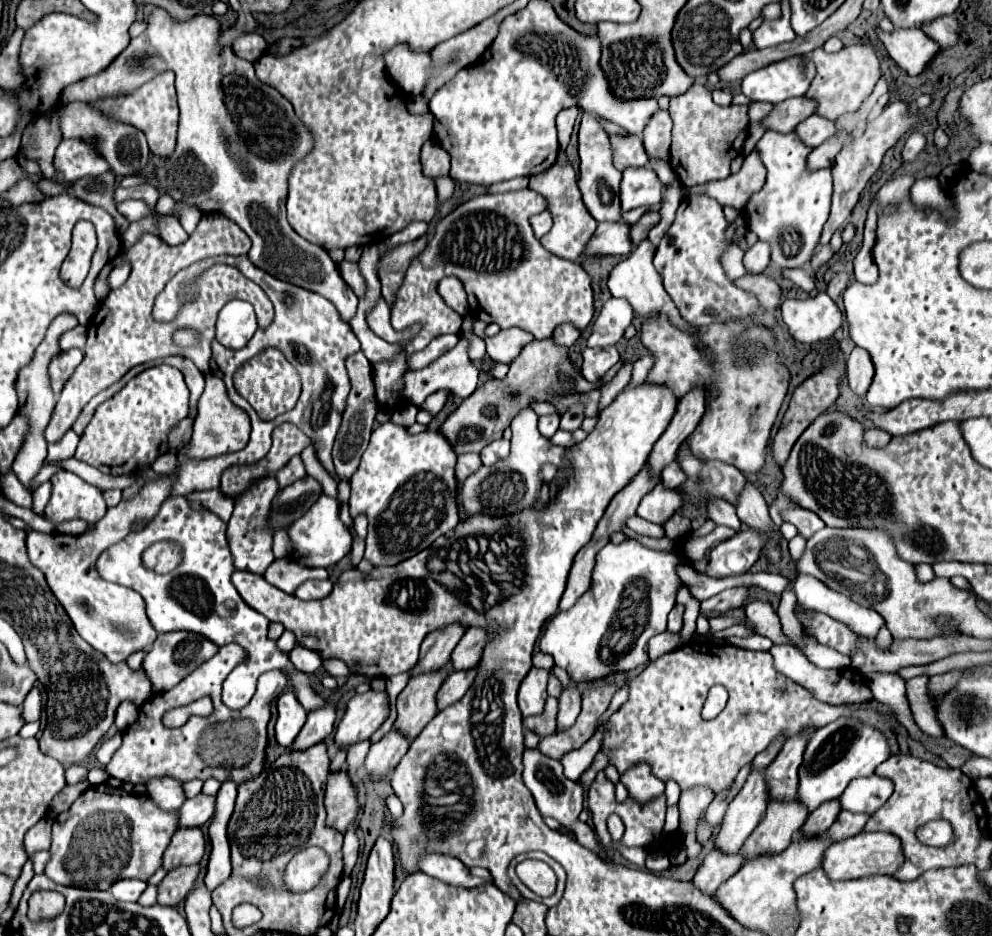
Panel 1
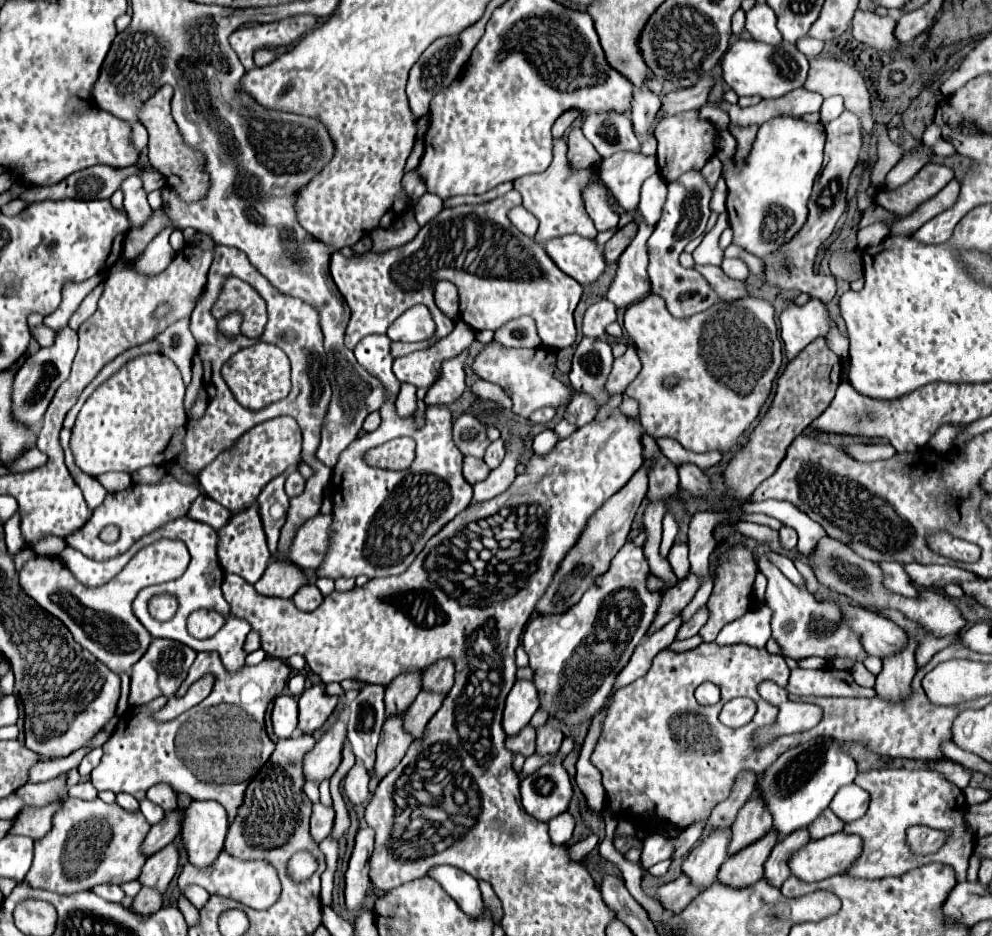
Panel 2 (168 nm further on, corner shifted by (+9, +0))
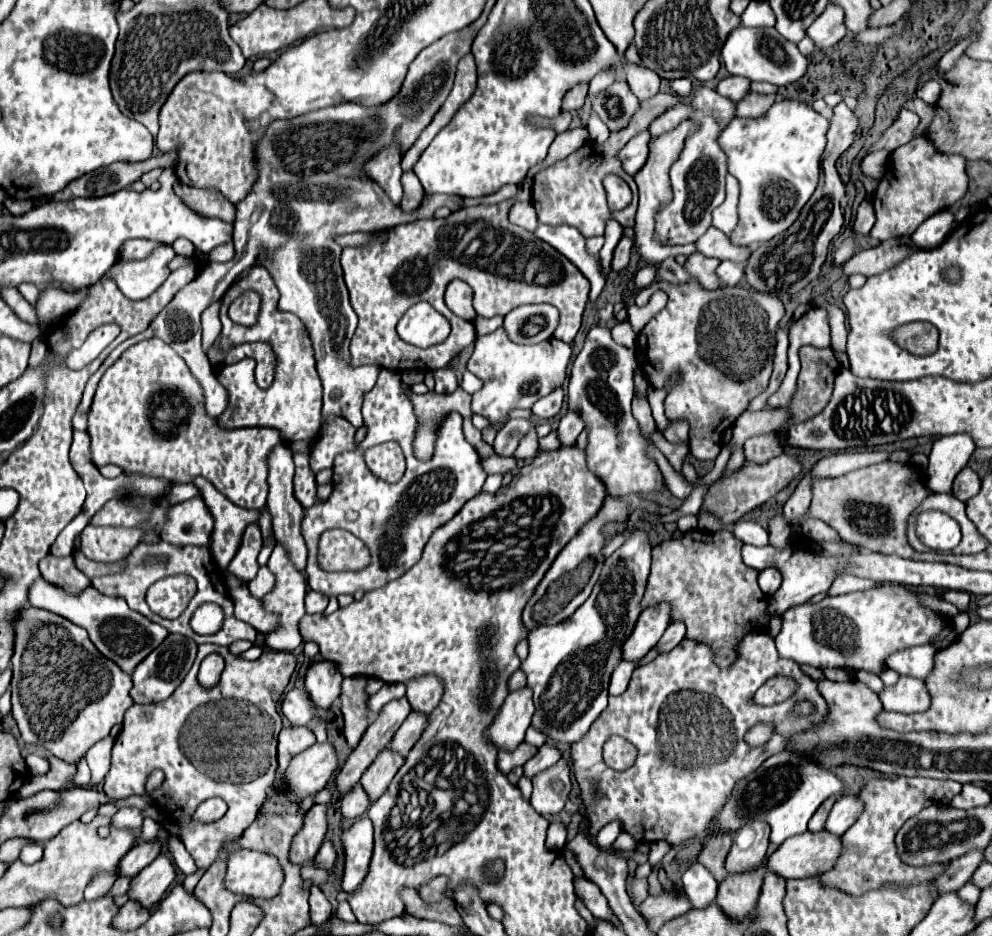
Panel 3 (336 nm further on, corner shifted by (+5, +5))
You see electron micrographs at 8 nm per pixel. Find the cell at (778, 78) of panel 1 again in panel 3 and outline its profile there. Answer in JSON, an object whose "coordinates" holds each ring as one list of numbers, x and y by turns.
{"coordinates":[[735,28,721,50,721,58,729,74,745,76,751,82,769,82,775,86,787,86,797,82,807,72,809,64,799,48,793,42,783,40,783,36,779,36,775,28]]}

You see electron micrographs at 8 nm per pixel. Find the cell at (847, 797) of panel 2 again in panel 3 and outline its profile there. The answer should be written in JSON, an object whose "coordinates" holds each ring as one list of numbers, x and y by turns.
{"coordinates":[[843,794,837,798,829,818,827,818,827,826,825,830,841,836,845,834,845,830,849,826,855,824,857,816,863,812,863,800,857,794]]}

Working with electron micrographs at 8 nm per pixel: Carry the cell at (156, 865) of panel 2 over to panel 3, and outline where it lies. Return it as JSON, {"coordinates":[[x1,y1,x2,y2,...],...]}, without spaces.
{"coordinates":[[161,854,131,880,129,898,137,900,145,908,151,908,165,896,173,880,175,880,175,868,171,860,165,854]]}

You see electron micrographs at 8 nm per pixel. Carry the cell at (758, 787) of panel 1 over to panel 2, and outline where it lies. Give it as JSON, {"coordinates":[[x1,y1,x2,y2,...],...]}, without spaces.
{"coordinates":[[729,829,719,831,719,833,711,835,711,837,707,837,707,841,697,845,687,855,681,869,689,877,691,885,695,885,699,889,705,889,705,887,711,885,711,881,717,879,717,871,723,865,723,861,727,859,729,837,731,837]]}

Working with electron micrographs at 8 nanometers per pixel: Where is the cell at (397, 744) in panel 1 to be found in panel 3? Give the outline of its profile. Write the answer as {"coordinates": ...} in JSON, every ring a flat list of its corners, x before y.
{"coordinates":[[355,784,343,798,341,798,341,812,343,812,343,818,359,818,369,806,369,796,367,792,363,790,361,784]]}

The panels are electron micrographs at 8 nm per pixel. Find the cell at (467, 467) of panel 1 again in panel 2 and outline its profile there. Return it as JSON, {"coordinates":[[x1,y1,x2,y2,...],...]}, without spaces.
{"coordinates":[[465,457,465,461,463,461,463,477,465,477,471,485,483,481,489,473,491,473,491,469,487,467,487,463,485,463,483,459]]}

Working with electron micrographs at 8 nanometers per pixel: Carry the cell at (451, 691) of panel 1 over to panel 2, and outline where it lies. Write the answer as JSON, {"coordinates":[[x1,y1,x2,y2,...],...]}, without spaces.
{"coordinates":[[421,691,415,697,415,701,411,703,411,707,405,711,407,713,407,721,403,721,403,729,407,729,407,733,411,733,413,739,423,737,423,729,427,727,429,719,433,717,433,713,439,711,443,699,445,699,445,695]]}

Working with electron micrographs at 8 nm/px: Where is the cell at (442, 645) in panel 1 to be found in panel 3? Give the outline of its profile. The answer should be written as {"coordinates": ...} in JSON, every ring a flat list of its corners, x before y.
{"coordinates":[[405,696,391,700,389,704,383,706,379,716,365,730,359,746,351,752,349,760,345,762,345,766,339,770,335,778,335,784,341,794,349,792,351,786,359,782,361,774,377,758,377,754,391,742,391,738,395,736,395,732,399,730,399,726,403,724,409,712,411,712,411,704]]}

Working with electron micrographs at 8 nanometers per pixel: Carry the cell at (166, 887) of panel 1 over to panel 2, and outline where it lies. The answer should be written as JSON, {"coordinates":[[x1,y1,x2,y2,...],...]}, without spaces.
{"coordinates":[[141,887,141,891,135,895,133,899,133,905,129,907,133,913,139,913,139,915,151,915,155,911,161,909,161,893,155,891,155,889,147,889,147,887]]}

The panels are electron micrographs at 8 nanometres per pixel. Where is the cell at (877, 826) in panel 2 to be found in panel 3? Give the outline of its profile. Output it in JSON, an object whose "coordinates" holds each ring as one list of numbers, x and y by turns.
{"coordinates":[[885,776,869,780,863,790,859,792,861,800,865,802,863,814,857,822,841,836,843,840,843,854,831,872,825,872,821,880,825,884,837,886,851,894,863,894,869,888,879,888,885,882,899,882,899,884,913,884,923,882,933,876,939,876,947,870,947,862,937,862,931,866,915,868,901,862,895,848,895,834,897,830,913,816,917,816,923,808,931,806,933,802,951,802,953,796,961,792,961,784,953,780,933,780,933,778,909,778,907,776]]}

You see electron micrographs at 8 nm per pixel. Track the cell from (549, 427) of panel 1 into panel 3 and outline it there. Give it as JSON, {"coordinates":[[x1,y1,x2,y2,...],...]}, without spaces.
{"coordinates":[[557,388,555,392,551,392,549,396,541,398,541,400,533,406,533,414,539,416,539,418,553,418,553,416,559,414,561,404,563,404,563,390]]}

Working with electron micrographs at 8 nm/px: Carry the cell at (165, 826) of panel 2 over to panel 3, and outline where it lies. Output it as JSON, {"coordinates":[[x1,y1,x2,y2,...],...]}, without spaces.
{"coordinates":[[141,840,137,846,131,848,131,852,127,852,125,860,121,860,121,864,119,864,121,876,133,878,141,868,151,864,159,856,159,852,161,852,161,842,159,840,153,840,153,842]]}

